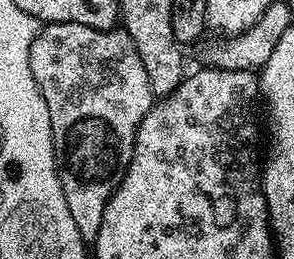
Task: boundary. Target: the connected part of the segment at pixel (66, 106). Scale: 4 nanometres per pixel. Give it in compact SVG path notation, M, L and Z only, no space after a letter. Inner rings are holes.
M51 22L38 29L29 53L31 76L47 100L47 112L51 116L53 133L53 155L57 161L57 175L71 212L75 228L86 240L97 237L99 224L103 224L105 204L121 184L121 177L129 169L133 159L133 149L137 143L137 129L155 105L155 95L147 68L139 60L139 52L124 29L100 30L89 28L87 24L70 22Z

